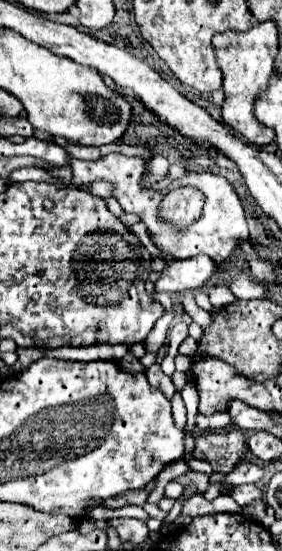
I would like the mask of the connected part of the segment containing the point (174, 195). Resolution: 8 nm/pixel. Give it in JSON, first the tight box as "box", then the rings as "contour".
{"box":[161,188,205,230],"contour":[[[197,188],[171,190],[161,204],[161,216],[173,222],[175,228],[185,230],[191,222],[195,222],[201,216],[203,200],[205,196]]]}

